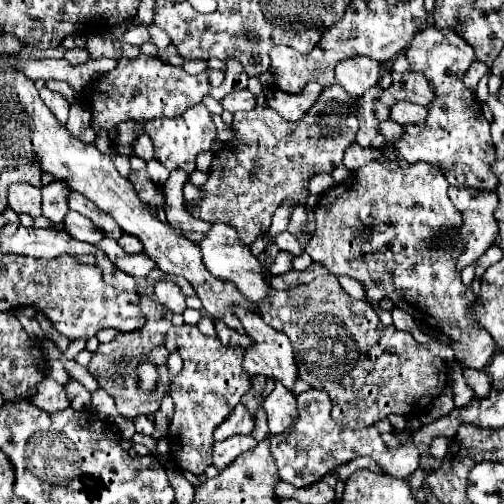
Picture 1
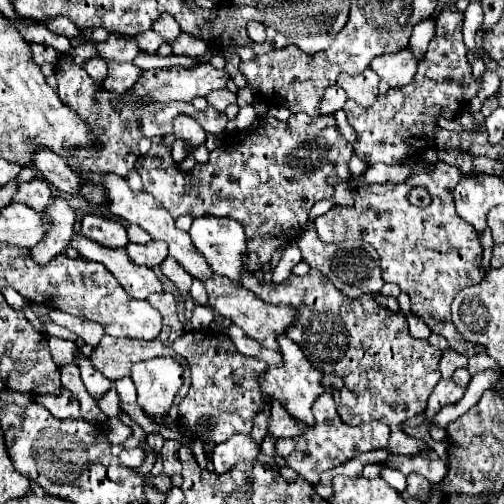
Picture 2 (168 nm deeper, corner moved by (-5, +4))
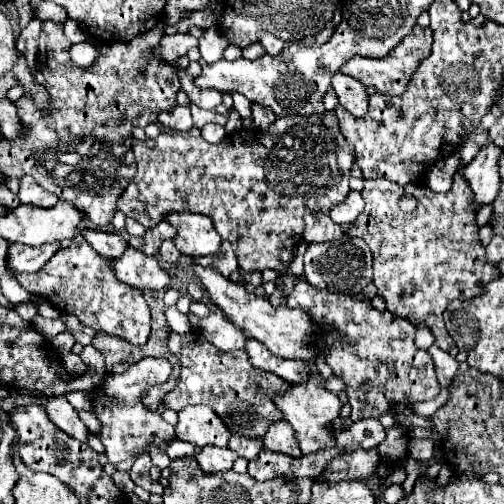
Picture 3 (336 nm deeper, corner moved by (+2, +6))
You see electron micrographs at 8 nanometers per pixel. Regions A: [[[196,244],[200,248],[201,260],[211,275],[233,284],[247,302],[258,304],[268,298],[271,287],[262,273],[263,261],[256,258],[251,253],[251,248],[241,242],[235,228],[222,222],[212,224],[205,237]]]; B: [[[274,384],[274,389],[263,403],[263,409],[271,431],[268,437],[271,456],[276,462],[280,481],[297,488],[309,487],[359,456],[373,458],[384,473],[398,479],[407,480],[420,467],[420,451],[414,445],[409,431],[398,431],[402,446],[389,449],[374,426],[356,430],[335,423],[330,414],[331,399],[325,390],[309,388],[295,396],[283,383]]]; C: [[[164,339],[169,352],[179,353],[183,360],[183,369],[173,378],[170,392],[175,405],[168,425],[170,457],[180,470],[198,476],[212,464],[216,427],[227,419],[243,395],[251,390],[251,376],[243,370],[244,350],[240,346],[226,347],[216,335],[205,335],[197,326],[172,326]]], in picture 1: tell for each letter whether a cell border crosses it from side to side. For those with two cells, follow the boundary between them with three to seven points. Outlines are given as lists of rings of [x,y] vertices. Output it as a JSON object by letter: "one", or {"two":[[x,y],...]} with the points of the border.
{"A":"one","B":{"two":[[296,396],[298,414],[293,422],[283,432],[271,434]]},"C":"one"}

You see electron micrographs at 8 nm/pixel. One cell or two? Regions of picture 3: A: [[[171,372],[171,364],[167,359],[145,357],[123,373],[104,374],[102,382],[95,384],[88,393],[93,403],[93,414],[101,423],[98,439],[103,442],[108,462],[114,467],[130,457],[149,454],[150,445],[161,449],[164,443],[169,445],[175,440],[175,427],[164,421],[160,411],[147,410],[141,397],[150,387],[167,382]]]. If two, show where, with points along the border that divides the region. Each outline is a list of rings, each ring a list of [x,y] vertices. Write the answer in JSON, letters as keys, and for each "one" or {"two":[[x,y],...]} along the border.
{"A":"one"}

